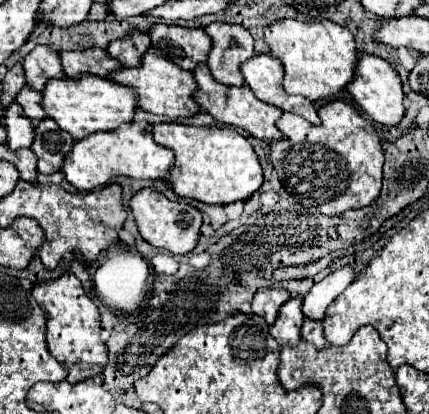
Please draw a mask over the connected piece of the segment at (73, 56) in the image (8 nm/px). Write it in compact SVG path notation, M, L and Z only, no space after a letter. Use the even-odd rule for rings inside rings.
M92 47L88 51L64 51L60 53L62 67L70 79L80 79L84 73L108 77L108 73L118 71L122 65L112 59L104 49Z

